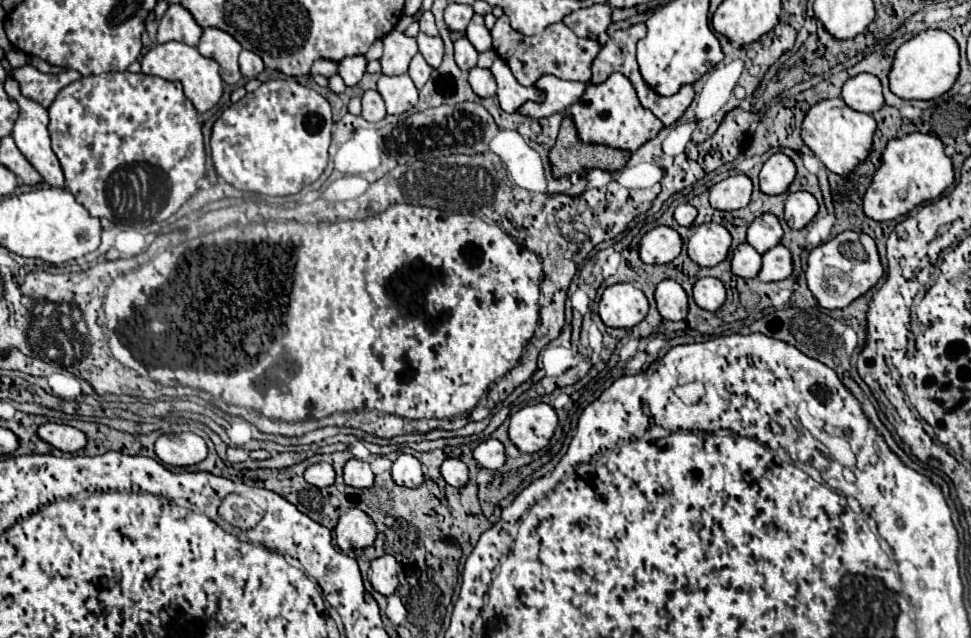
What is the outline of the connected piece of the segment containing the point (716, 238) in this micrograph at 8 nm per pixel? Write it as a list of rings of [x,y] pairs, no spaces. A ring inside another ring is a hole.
[[[703,223],[695,227],[689,237],[689,257],[699,267],[715,267],[727,259],[731,249],[731,233],[717,223]]]

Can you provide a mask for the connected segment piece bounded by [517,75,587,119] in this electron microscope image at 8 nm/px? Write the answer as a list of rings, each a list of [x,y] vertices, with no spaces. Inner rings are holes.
[[[543,75],[541,79],[537,79],[535,87],[545,93],[545,99],[541,103],[525,101],[517,109],[517,113],[529,115],[531,119],[549,117],[553,113],[569,109],[573,103],[577,103],[577,99],[581,99],[581,95],[585,93],[587,85],[585,83],[577,83],[577,81],[557,79],[555,75]]]

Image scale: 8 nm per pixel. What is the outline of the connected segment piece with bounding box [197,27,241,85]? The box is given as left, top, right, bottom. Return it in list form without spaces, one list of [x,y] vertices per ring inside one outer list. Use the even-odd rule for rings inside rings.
[[[209,27],[203,31],[197,49],[203,57],[209,57],[219,63],[219,75],[225,83],[235,85],[241,79],[241,71],[237,65],[241,45],[229,33]]]

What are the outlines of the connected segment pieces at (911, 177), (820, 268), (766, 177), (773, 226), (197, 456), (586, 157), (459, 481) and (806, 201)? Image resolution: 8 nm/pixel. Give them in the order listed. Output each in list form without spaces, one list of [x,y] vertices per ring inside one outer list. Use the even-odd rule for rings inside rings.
[[[909,133],[903,139],[891,139],[883,151],[883,163],[875,171],[873,181],[863,197],[865,215],[875,221],[897,219],[923,201],[931,201],[939,197],[953,181],[953,163],[945,155],[945,145],[935,135]]]
[[[843,231],[835,239],[815,247],[807,259],[807,283],[815,299],[825,309],[843,309],[865,295],[883,277],[883,265],[873,237],[857,231]]]
[[[773,153],[759,173],[759,187],[767,195],[781,195],[789,189],[795,175],[795,163],[783,153]]]
[[[765,213],[749,225],[747,243],[753,245],[761,255],[779,245],[781,239],[783,239],[783,227],[773,213]]]
[[[169,433],[157,439],[155,453],[171,467],[189,467],[207,457],[207,445],[195,433]]]
[[[565,115],[559,137],[555,147],[549,153],[551,161],[551,171],[553,177],[567,177],[577,171],[587,171],[587,169],[603,169],[603,171],[619,171],[627,165],[629,153],[621,149],[611,149],[605,145],[585,145],[577,137],[577,129],[571,121],[569,115]]]
[[[445,459],[441,465],[441,475],[451,487],[465,487],[469,483],[469,469],[461,459]]]
[[[797,191],[787,197],[785,203],[785,221],[791,229],[803,229],[817,215],[819,203],[807,191]]]

